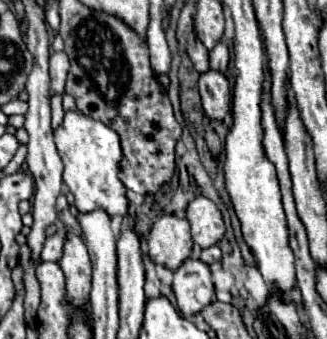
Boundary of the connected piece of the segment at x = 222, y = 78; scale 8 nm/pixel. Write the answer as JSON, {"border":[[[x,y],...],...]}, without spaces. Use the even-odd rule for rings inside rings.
{"border":[[[207,70],[199,78],[199,92],[203,100],[203,110],[209,118],[223,120],[231,110],[231,88],[227,76],[217,70]]]}

